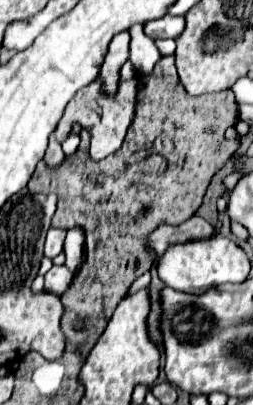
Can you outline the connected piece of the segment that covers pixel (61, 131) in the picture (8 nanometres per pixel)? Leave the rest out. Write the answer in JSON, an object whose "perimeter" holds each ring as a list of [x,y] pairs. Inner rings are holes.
{"perimeter":[[[121,80],[119,82],[119,92],[115,96],[103,96],[99,90],[99,82],[91,82],[87,88],[81,88],[71,102],[67,104],[63,118],[59,120],[55,132],[49,136],[49,146],[47,146],[47,156],[61,156],[61,142],[67,136],[67,132],[71,130],[71,126],[75,123],[81,125],[82,128],[89,129],[91,134],[90,156],[93,160],[99,161],[107,158],[107,156],[117,152],[127,134],[129,124],[133,120],[137,108],[137,80]]]}

